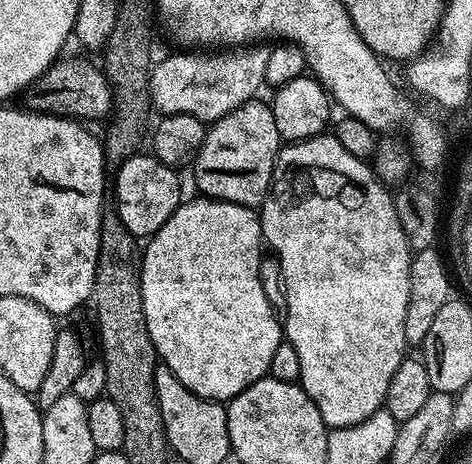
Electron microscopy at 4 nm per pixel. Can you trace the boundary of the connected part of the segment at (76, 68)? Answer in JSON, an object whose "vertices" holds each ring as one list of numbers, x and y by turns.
{"vertices":[[68,55,58,58,58,60,54,62,52,66,50,66,48,70,46,70,44,74,40,76,40,78,37,79,37,82,32,84,26,90,26,93,24,94,23,97,25,98,26,101,26,103,24,103,26,105,26,108,28,110,33,110,35,112,38,112,40,114,59,115,62,118,76,118,83,121,89,121,85,119,99,119,103,116,104,116,103,118,106,118,110,114,110,111,112,110,112,91,109,87,109,82,106,81,104,70,102,68,99,68,98,66,96,68,89,60,83,57,67,57,67,56]]}

